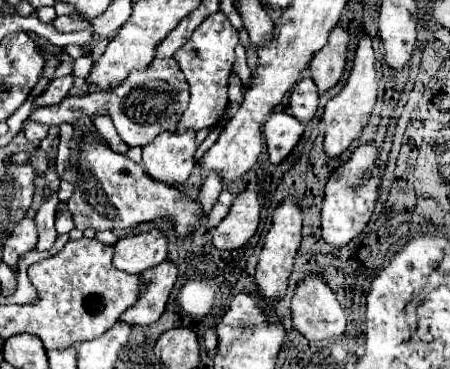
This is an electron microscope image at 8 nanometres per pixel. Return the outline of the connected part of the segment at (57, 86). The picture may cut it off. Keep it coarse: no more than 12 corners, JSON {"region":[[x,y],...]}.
{"region":[[73,75],[55,79],[43,95],[35,97],[35,109],[57,105],[69,95]]}

